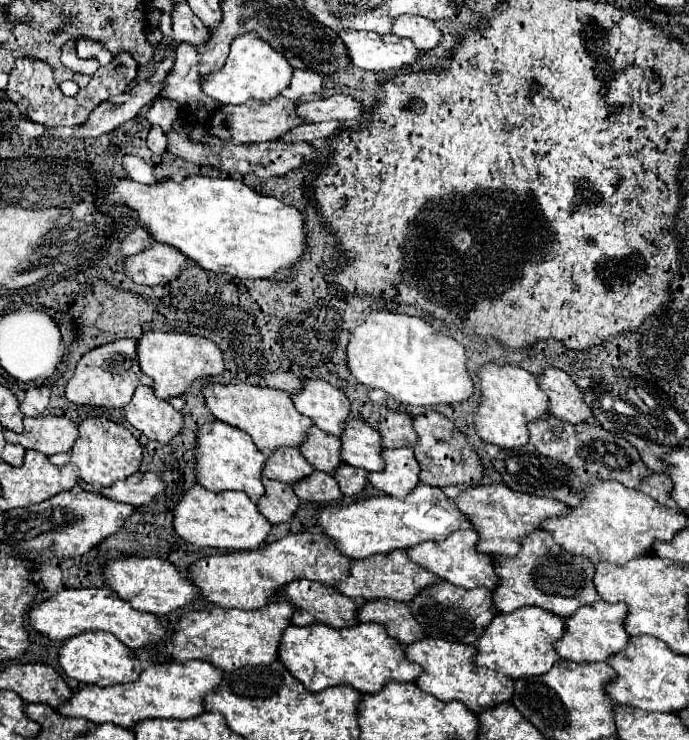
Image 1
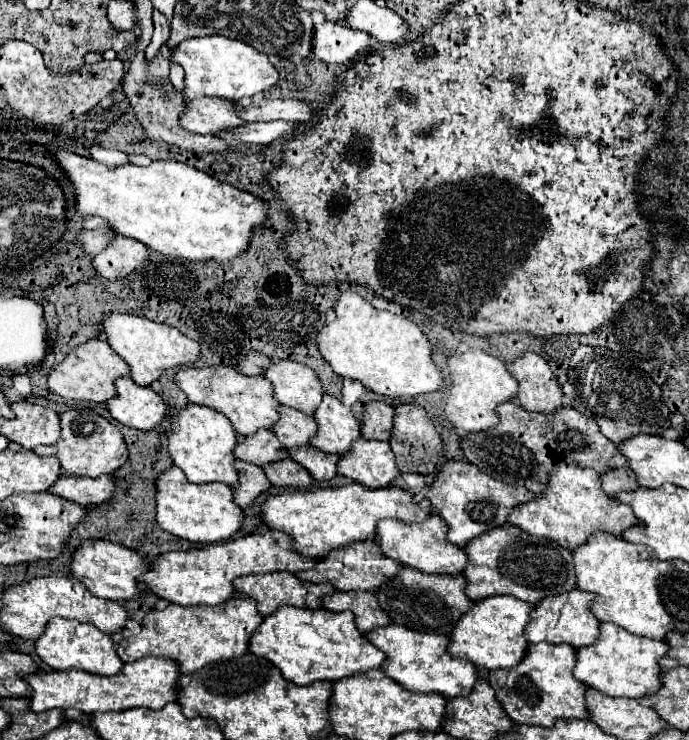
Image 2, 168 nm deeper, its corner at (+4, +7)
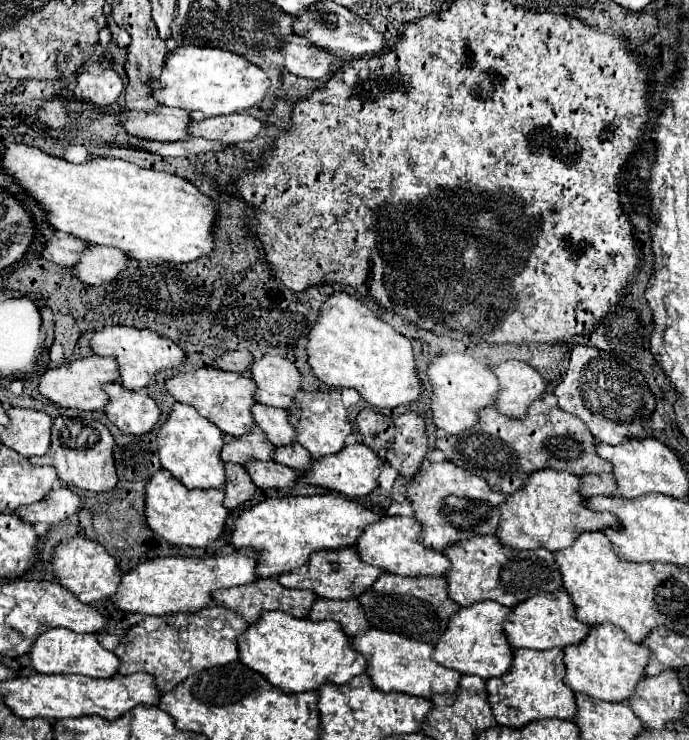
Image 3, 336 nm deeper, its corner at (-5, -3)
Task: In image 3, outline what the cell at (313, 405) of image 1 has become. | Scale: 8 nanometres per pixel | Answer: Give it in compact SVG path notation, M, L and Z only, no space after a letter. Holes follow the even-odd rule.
M262 356L252 364L252 378L258 386L256 400L260 404L286 408L296 408L294 396L302 390L302 376L298 368L280 356Z

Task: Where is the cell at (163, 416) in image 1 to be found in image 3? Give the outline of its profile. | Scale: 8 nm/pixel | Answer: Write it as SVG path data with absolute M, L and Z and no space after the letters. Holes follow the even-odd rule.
M114 382L104 386L104 390L110 396L104 412L124 434L148 434L160 420L160 408L146 392L130 392Z

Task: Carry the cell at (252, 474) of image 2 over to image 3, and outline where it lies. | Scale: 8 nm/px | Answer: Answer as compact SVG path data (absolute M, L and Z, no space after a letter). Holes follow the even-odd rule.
M226 462L226 478L228 478L228 486L226 486L226 498L224 498L224 506L228 510L242 506L244 502L248 502L254 494L256 494L256 484L250 480L250 474L246 472L246 468L242 468L240 464L230 464Z

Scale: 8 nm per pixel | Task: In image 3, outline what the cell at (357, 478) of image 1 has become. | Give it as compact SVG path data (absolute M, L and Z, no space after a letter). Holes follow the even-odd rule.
M298 442L292 444L292 446L278 446L278 450L274 454L274 460L278 464L290 466L294 470L308 470L314 462L312 454L308 454L308 450L304 446L300 446Z

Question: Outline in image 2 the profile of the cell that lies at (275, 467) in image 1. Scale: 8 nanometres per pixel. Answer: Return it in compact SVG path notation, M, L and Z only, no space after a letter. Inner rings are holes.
M261 428L259 432L255 432L255 436L239 438L239 442L235 446L235 458L259 466L265 462L277 462L277 460L289 458L289 454L285 448L281 448L273 430Z

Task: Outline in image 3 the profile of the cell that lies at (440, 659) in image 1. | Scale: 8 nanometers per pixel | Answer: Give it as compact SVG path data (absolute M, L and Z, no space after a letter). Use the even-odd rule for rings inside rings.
M372 628L364 634L356 634L352 638L352 644L356 650L360 650L366 656L366 660L368 660L366 672L372 678L374 686L384 692L404 692L410 696L432 698L434 694L456 694L460 688L462 674L434 662L432 644L404 638L400 634L376 630L376 628Z

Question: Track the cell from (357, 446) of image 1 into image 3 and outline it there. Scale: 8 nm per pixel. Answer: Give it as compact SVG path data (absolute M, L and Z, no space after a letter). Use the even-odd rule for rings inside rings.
M300 392L300 396L296 396L296 400L300 402L300 410L290 410L290 418L298 430L298 442L314 458L338 454L346 446L346 438L352 434L352 424L348 420L348 412L342 404L340 392L326 392L320 396Z

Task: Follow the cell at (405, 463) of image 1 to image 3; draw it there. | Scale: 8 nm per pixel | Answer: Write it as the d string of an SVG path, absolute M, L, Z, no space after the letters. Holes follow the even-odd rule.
M356 442L352 446L346 446L344 452L340 450L340 454L334 456L324 456L318 458L310 470L300 472L300 480L308 482L308 484L316 484L316 486L324 486L328 490L340 492L348 498L362 498L372 494L378 488L378 476L380 476L380 468L386 466L388 462L384 458L380 458L374 450L370 450L368 446L364 446L362 442Z

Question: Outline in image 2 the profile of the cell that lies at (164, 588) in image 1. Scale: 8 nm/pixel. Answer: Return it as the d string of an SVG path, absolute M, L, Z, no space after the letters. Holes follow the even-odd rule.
M85 540L81 546L75 548L73 556L71 556L71 574L73 578L77 578L79 582L85 584L85 588L89 588L89 592L93 596L105 598L105 600L115 600L115 602L125 602L125 600L137 600L141 598L145 592L137 588L137 578L147 570L145 560L115 542L109 540Z

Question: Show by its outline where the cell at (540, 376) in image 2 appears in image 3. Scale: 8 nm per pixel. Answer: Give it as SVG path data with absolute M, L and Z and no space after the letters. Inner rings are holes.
M508 360L498 366L492 366L496 376L500 378L500 398L496 400L496 408L512 418L524 418L528 406L536 400L542 400L546 394L546 382L526 362Z

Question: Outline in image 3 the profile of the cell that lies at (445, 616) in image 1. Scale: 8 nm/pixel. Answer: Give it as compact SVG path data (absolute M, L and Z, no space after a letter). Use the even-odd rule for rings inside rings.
M382 574L376 580L376 584L368 588L358 600L374 628L404 634L406 638L428 644L436 644L442 638L440 634L446 632L450 616L454 616L460 610L460 604L456 604L448 596L448 582L436 576L410 578L410 576Z

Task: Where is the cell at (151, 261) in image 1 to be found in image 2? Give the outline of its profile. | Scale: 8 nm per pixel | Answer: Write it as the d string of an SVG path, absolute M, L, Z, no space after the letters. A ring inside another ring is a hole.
M115 236L93 260L93 268L107 280L117 280L141 266L149 256L149 248L137 240Z

